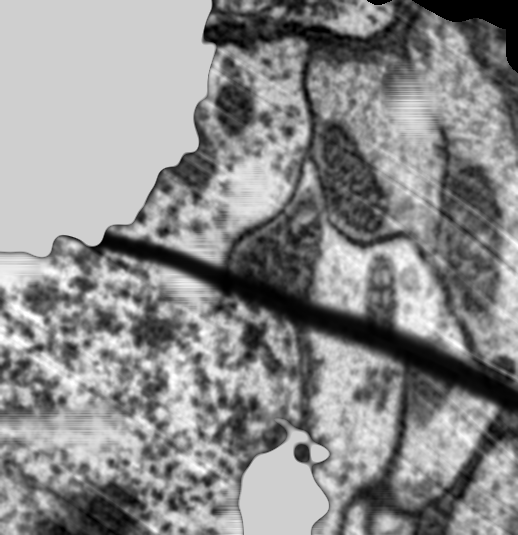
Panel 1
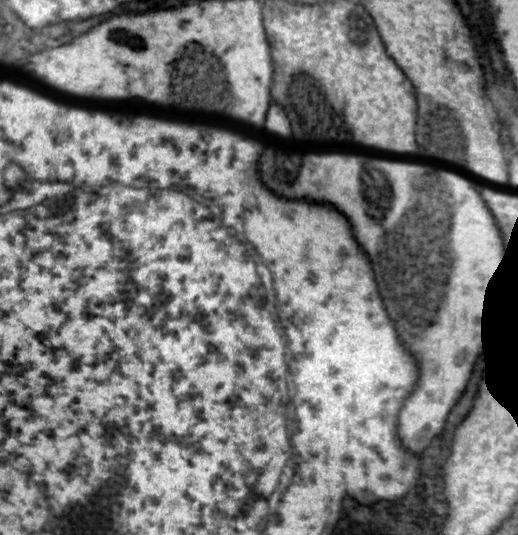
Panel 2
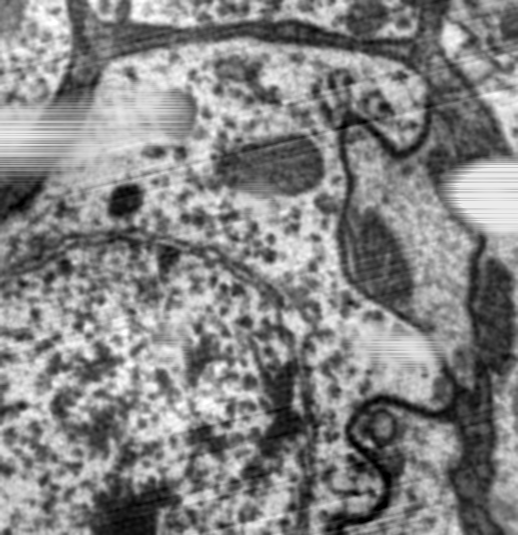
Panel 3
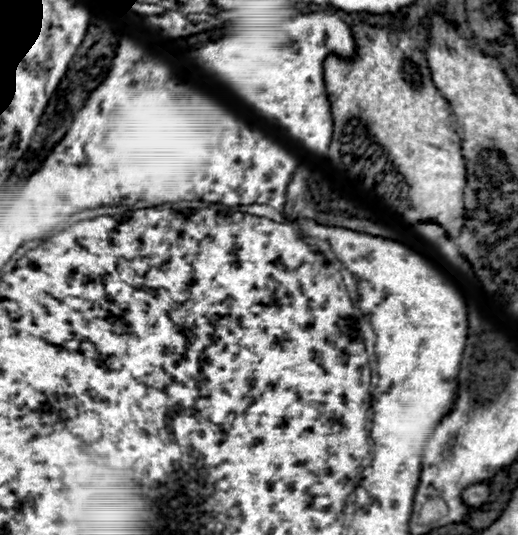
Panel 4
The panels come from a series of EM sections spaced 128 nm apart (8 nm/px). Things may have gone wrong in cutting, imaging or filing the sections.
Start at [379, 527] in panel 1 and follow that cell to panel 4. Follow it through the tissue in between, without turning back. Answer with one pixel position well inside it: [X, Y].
[476, 495]

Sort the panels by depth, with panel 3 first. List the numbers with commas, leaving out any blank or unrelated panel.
3, 4, 1, 2

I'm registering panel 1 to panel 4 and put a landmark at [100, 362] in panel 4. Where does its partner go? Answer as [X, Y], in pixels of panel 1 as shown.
[44, 364]

